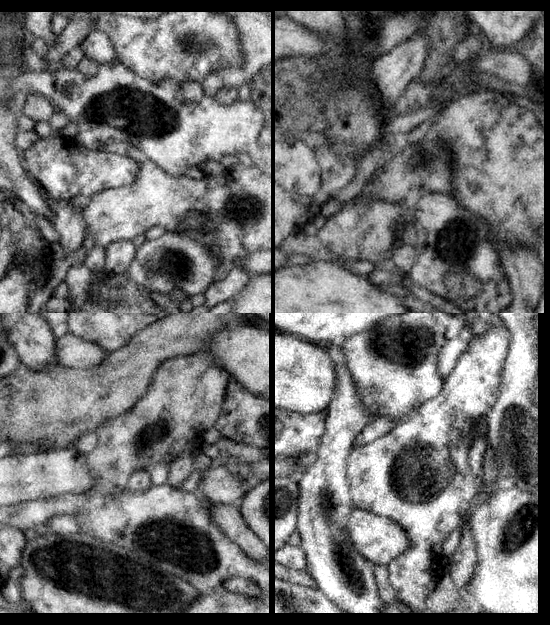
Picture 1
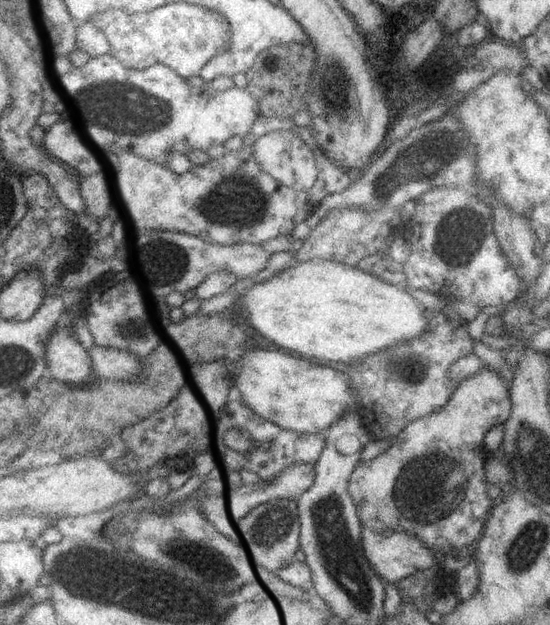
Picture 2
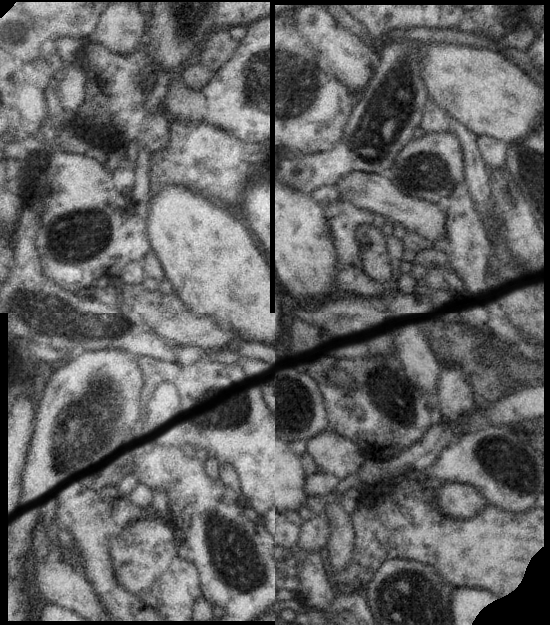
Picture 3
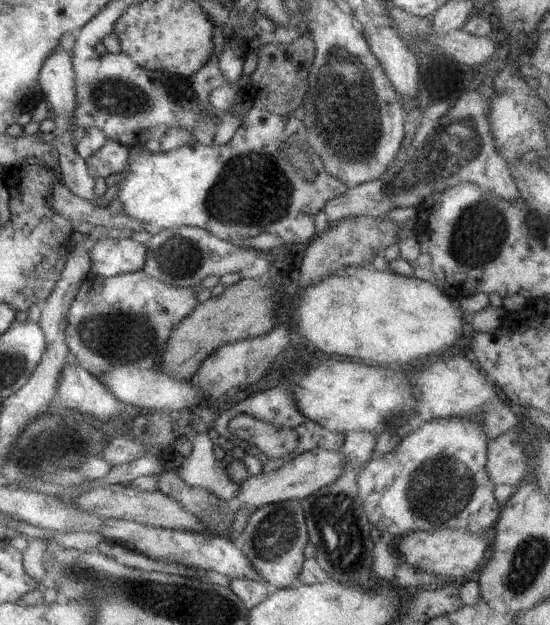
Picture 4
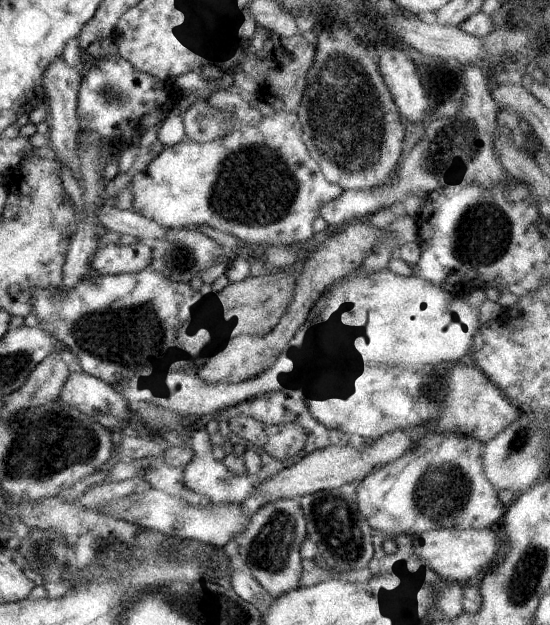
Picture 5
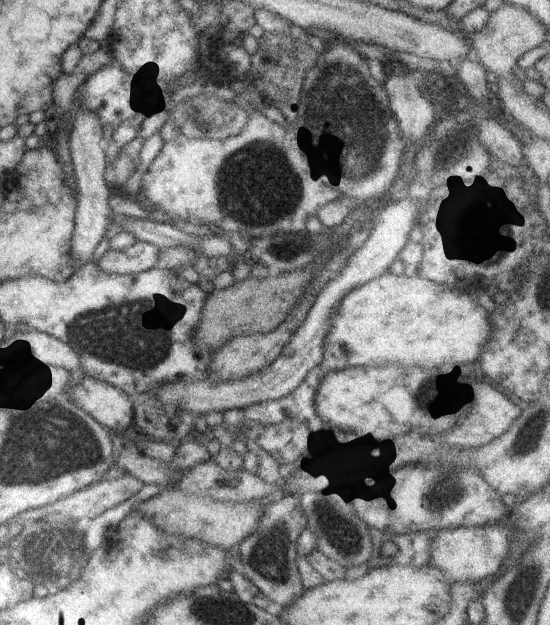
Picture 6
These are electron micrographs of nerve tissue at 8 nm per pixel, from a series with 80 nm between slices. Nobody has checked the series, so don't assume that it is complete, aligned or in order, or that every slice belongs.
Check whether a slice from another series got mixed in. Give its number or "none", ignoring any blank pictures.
none

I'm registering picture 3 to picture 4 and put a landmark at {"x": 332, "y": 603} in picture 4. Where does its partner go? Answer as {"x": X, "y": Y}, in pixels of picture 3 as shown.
{"x": 438, "y": 79}

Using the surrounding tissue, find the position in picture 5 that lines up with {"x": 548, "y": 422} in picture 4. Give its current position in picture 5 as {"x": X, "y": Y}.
{"x": 548, "y": 422}

